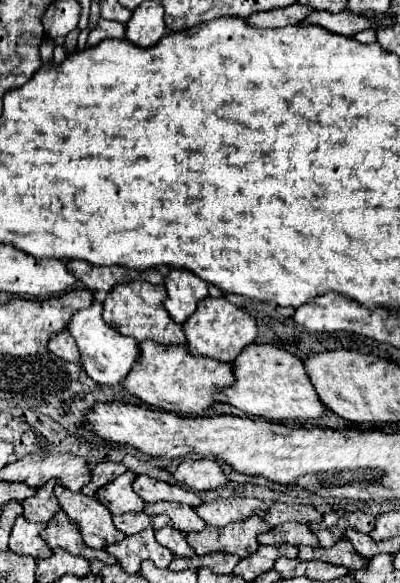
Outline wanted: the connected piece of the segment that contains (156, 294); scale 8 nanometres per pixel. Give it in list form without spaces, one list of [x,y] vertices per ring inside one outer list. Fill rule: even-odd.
[[[132,281],[126,285],[116,285],[116,289],[110,291],[104,299],[104,321],[112,325],[116,331],[120,331],[122,335],[130,335],[136,341],[152,339],[164,345],[186,343],[184,329],[182,325],[170,319],[170,315],[164,309],[164,299],[166,299],[166,287],[162,283],[152,285],[146,281]]]

